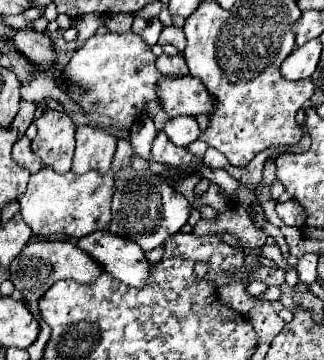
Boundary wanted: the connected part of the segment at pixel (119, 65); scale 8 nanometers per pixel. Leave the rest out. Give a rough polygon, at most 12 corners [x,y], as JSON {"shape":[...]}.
{"shape":[[132,31],[92,35],[64,69],[68,97],[122,129],[162,75]]}

